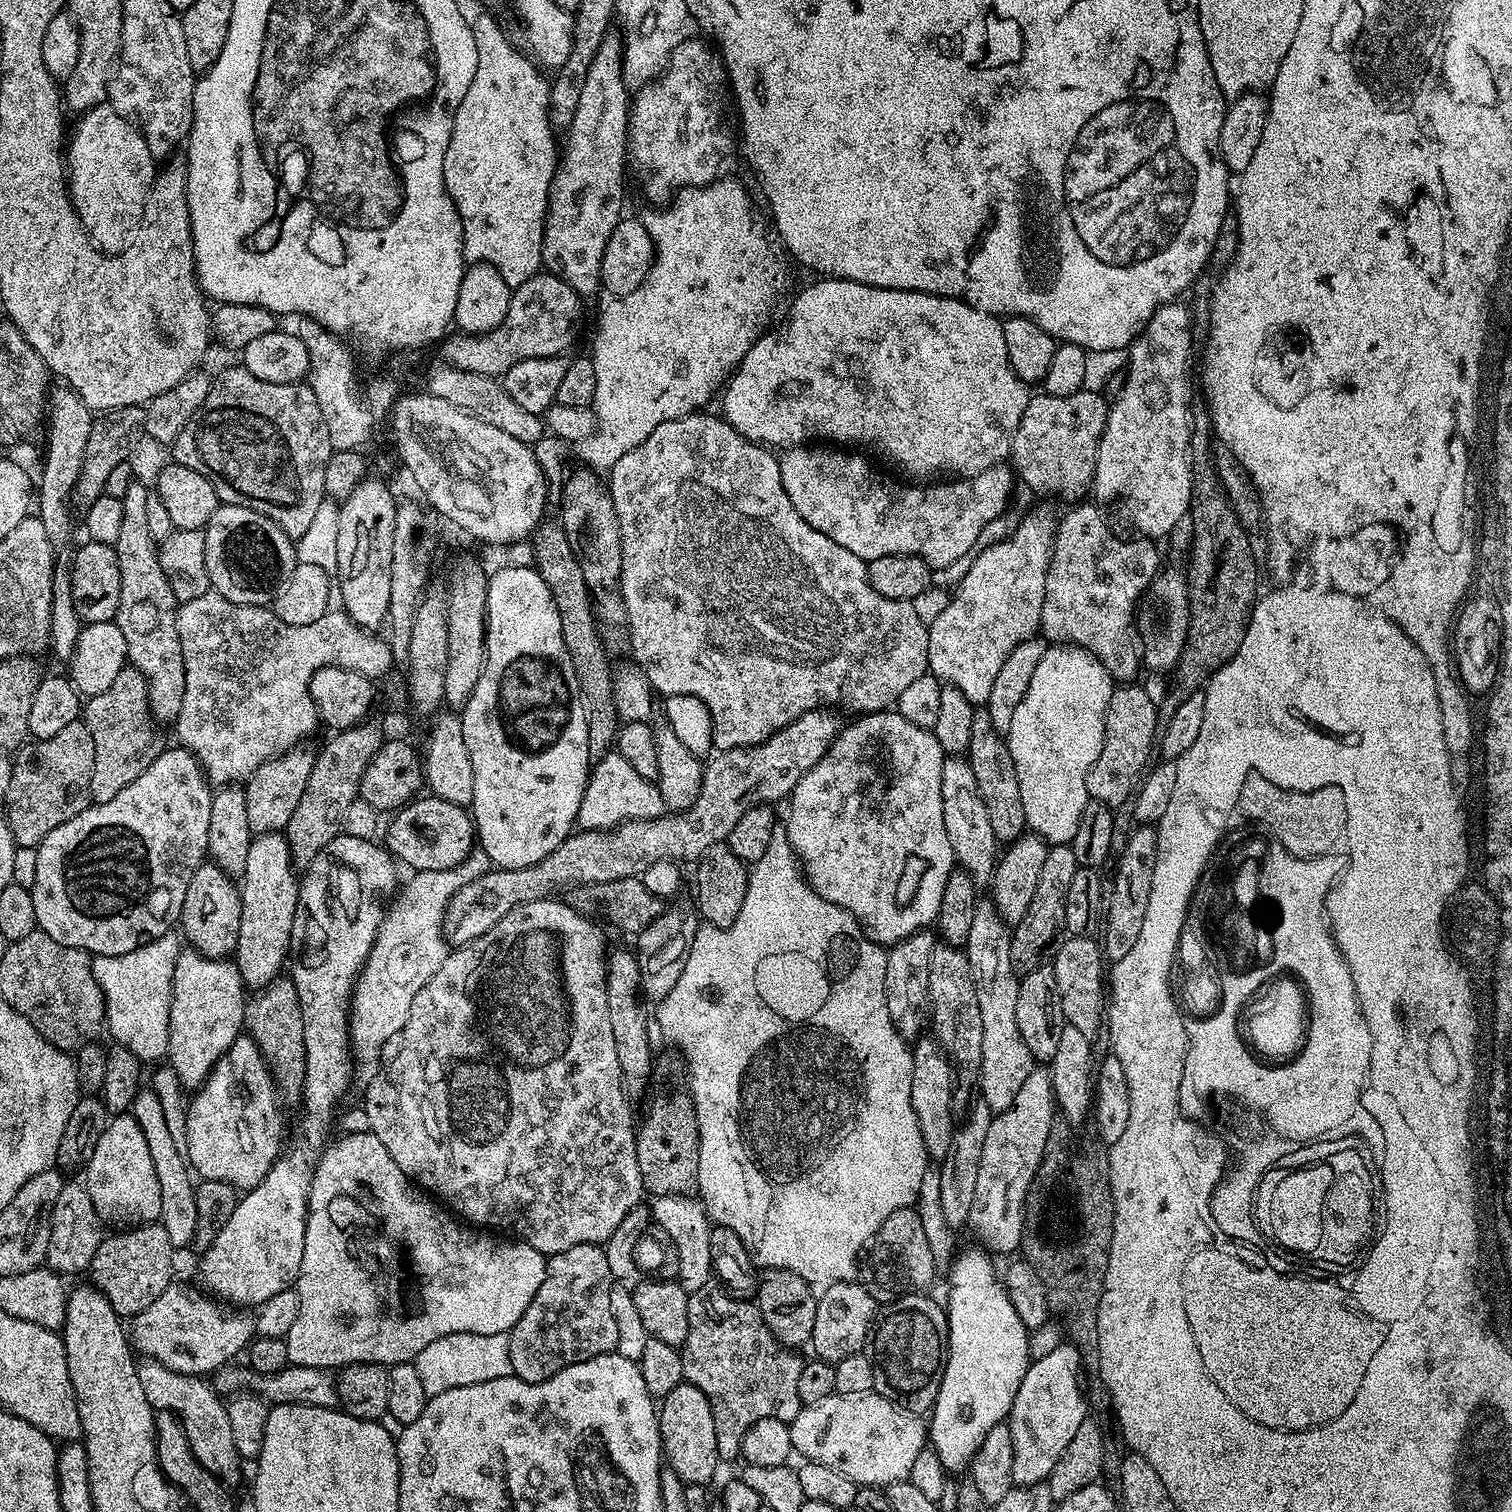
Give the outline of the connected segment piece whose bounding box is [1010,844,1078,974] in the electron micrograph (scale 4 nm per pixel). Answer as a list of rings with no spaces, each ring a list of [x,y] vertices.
[[[1053,844],[1049,847],[1038,878],[1038,887],[1034,889],[1034,899],[1030,902],[1030,910],[1026,910],[1026,918],[1022,918],[1022,922],[1011,929],[1010,962],[1016,973],[1034,971],[1055,953],[1058,947],[1056,935],[1060,931],[1063,933],[1068,926],[1064,899],[1070,894],[1070,881],[1074,878],[1077,867],[1071,844]]]

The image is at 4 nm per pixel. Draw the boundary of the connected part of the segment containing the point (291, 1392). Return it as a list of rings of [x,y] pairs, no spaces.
[[[232,1364],[218,1371],[214,1378],[214,1387],[222,1396],[241,1392],[252,1392],[260,1396],[269,1406],[274,1404],[305,1404],[315,1408],[341,1407],[336,1376],[327,1368],[311,1368],[301,1364],[293,1364],[283,1368],[281,1372],[256,1372],[251,1366]]]

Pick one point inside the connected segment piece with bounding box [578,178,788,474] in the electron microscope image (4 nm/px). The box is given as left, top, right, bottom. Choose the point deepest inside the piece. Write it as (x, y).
(660, 352)

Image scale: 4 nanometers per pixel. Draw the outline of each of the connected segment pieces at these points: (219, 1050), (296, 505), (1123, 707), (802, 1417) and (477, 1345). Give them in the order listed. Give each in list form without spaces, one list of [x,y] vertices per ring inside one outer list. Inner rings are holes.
[[[195,950],[181,951],[174,964],[173,994],[170,1002],[169,1048],[167,1063],[178,1074],[185,1089],[196,1090],[208,1079],[216,1063],[230,1050],[230,1046],[242,1034],[246,989],[238,966],[231,959],[215,960]]]
[[[236,366],[236,368],[226,369],[220,377],[217,375],[213,379],[212,389],[206,398],[206,402],[200,407],[200,411],[196,413],[196,416],[190,418],[190,422],[186,422],[186,426],[180,431],[178,438],[172,441],[170,451],[172,451],[171,459],[175,463],[190,466],[190,470],[198,470],[198,474],[202,474],[202,478],[210,478],[210,482],[216,491],[216,499],[220,504],[246,506],[250,510],[270,518],[278,526],[282,526],[282,530],[287,536],[298,538],[302,534],[306,534],[318,506],[325,503],[326,466],[330,462],[334,449],[330,442],[330,430],[326,430],[326,426],[322,422],[322,410],[318,407],[318,398],[314,398],[314,390],[311,386],[304,382],[294,384],[262,382],[262,378],[254,378],[254,374],[250,374],[250,370],[246,370],[242,366]]]
[[[1124,682],[1113,687],[1104,719],[1102,754],[1098,754],[1086,774],[1086,790],[1091,799],[1109,806],[1129,803],[1142,773],[1149,767],[1148,759],[1152,756],[1152,750],[1154,754],[1154,745],[1158,740],[1157,707],[1154,702],[1150,702],[1143,683]]]
[[[874,1390],[866,1394],[837,1392],[822,1402],[803,1405],[788,1429],[793,1449],[799,1455],[801,1452],[805,1461],[834,1466],[857,1486],[887,1486],[906,1480],[914,1458],[926,1446],[925,1421]]]
[[[446,1334],[446,1338],[430,1342],[414,1363],[430,1398],[458,1386],[474,1386],[474,1382],[490,1382],[490,1378],[512,1375],[510,1342],[505,1334]]]

